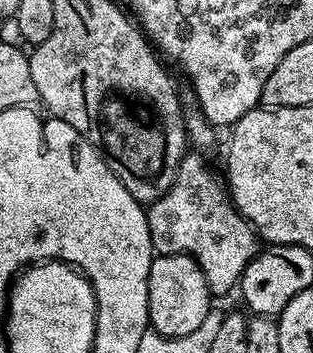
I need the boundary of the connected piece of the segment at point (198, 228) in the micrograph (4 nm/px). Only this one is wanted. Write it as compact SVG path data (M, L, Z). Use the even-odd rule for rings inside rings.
M186 153L183 158L181 158L181 164L177 170L177 176L175 181L171 185L171 189L163 197L159 197L153 203L148 204L147 214L149 217L149 236L153 242L153 250L157 255L187 255L192 254L193 258L197 260L197 263L203 269L205 274L205 280L209 282L210 292L214 296L225 295L229 290L236 288L241 281L241 274L245 271L245 266L252 261L253 256L257 254L259 250L259 236L256 231L250 227L249 222L246 219L242 219L240 215L237 214L236 207L233 206L232 202L227 198L226 192L217 184L217 179L213 176L213 171L211 168L205 164L206 156L201 153Z

